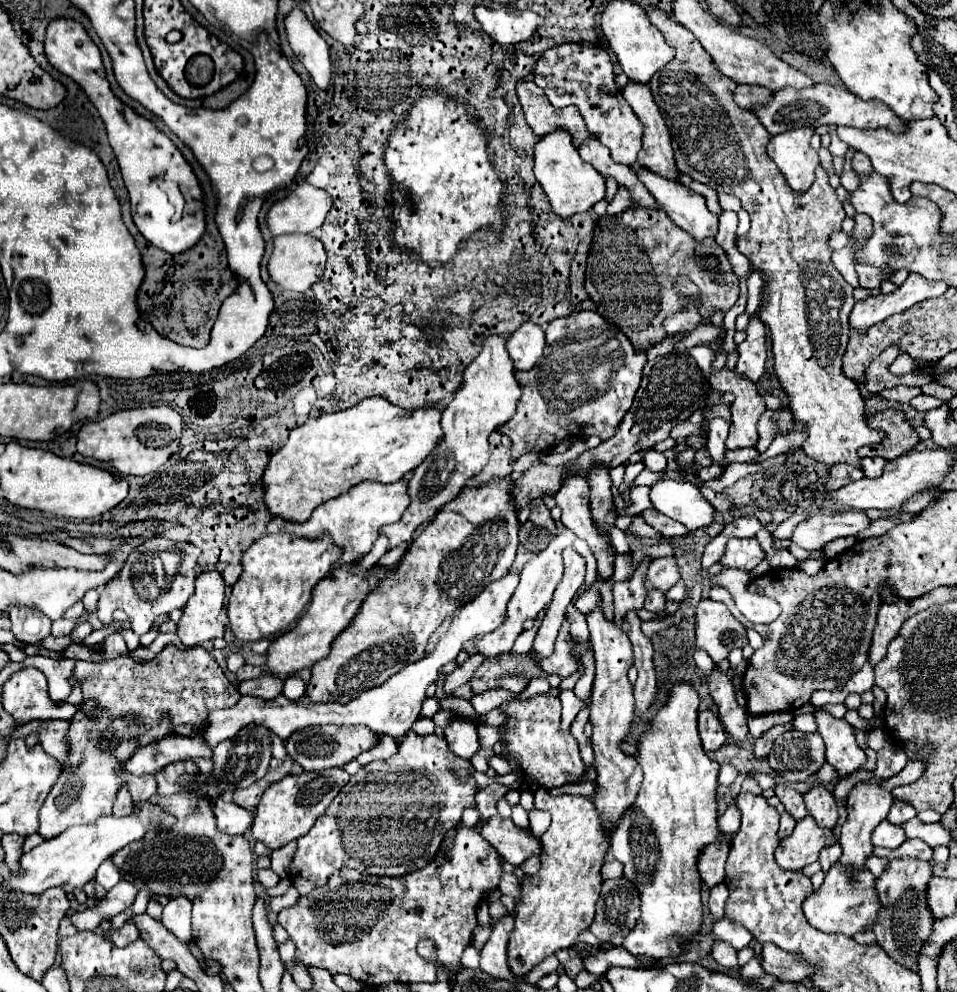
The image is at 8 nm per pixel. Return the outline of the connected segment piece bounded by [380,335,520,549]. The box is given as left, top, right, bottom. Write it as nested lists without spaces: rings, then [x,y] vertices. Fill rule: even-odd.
[[[488,337],[482,345],[482,353],[464,369],[464,381],[456,393],[456,397],[446,405],[444,413],[442,413],[442,431],[444,431],[444,439],[442,439],[442,445],[430,453],[430,457],[418,467],[414,469],[414,475],[408,479],[408,497],[410,497],[410,505],[406,507],[404,515],[400,521],[392,523],[392,525],[386,525],[380,535],[386,535],[390,545],[388,549],[394,549],[402,543],[408,543],[416,537],[416,531],[420,525],[432,521],[436,517],[436,513],[446,505],[450,503],[464,487],[466,487],[466,481],[476,477],[484,465],[488,463],[488,457],[490,457],[490,445],[488,445],[488,437],[494,429],[498,429],[500,425],[504,425],[512,415],[514,415],[514,409],[516,409],[516,403],[518,403],[518,397],[520,397],[520,385],[514,377],[514,367],[512,367],[512,361],[510,361],[510,355],[506,351],[506,341],[502,337]]]

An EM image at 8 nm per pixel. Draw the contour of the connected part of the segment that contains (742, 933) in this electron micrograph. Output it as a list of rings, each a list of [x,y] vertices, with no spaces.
[[[722,917],[714,923],[714,937],[730,943],[738,951],[752,943],[752,933],[748,929],[744,929],[740,923],[730,921],[728,917]]]

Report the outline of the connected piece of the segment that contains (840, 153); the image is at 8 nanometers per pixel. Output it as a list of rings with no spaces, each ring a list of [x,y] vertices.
[[[832,131],[830,133],[830,137],[832,137],[832,143],[830,143],[830,153],[834,155],[834,157],[844,157],[846,155],[846,151],[848,151],[848,145],[844,143],[844,141],[840,141],[838,139],[838,135]]]

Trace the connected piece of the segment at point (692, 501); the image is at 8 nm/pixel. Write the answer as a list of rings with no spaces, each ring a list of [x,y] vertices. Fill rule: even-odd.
[[[660,479],[656,485],[652,485],[650,499],[660,513],[680,521],[688,531],[714,523],[714,507],[704,499],[700,489],[688,481],[678,483]]]

